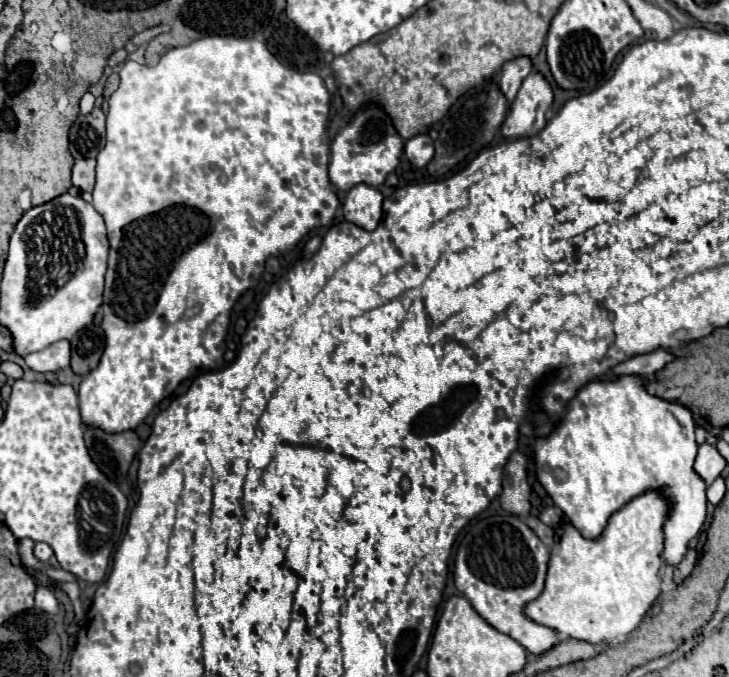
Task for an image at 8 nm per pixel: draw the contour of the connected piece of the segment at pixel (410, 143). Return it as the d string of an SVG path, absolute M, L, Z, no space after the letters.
M419 134L413 136L405 142L405 156L409 158L409 162L417 168L423 168L429 164L429 160L433 158L435 150L433 150L433 140L427 134Z

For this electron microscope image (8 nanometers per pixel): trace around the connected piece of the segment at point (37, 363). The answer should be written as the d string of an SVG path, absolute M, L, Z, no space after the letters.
M61 340L41 352L25 356L25 364L35 372L57 372L69 366L69 342Z

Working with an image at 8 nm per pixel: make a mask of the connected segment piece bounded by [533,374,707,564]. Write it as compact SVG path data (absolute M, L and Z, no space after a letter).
M625 374L609 382L587 382L567 402L567 412L559 418L555 428L547 436L533 440L533 452L537 480L585 538L597 538L613 512L649 488L663 488L673 502L673 510L665 522L665 564L679 564L683 560L689 540L699 534L705 522L707 486L693 468L697 458L693 412L677 402L651 396L645 378L639 374Z

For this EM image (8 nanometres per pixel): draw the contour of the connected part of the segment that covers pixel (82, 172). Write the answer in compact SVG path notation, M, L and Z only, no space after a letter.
M93 158L77 160L73 166L73 186L91 192L93 184L95 184L95 160Z

